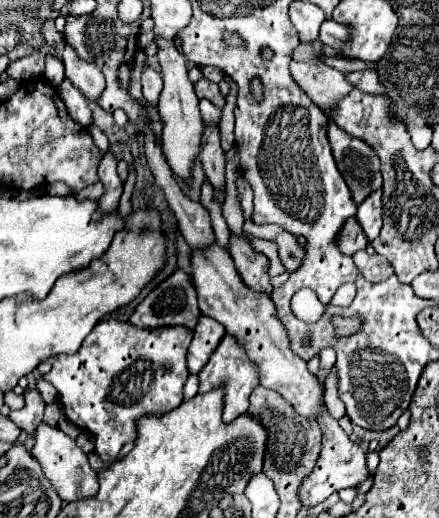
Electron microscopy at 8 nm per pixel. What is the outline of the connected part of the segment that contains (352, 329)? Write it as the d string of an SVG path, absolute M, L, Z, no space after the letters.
M334 316L334 318L332 318L332 324L334 324L334 330L336 330L336 336L338 336L338 338L344 338L344 336L352 336L352 334L360 332L360 328L362 328L362 318L360 318L360 316L352 316L352 318Z

